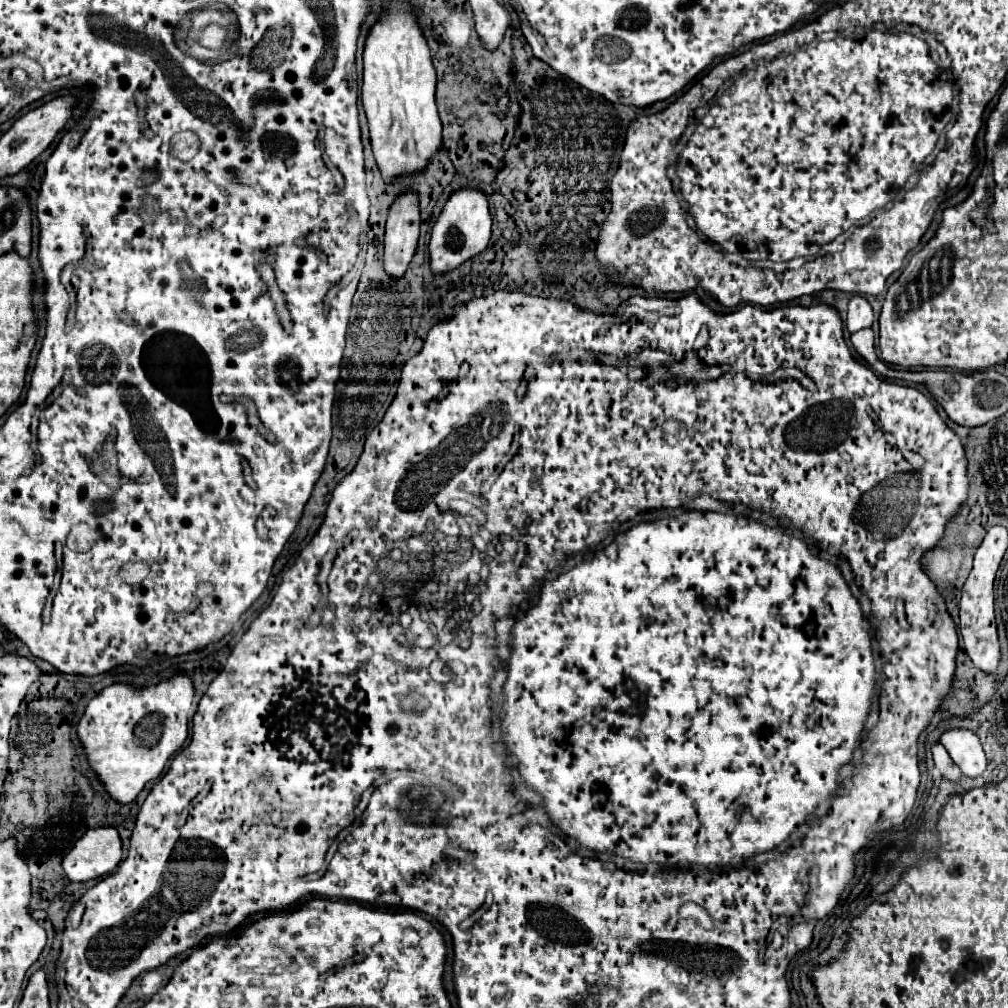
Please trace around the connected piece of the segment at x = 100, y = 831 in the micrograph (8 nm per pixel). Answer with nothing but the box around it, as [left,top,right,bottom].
[61,827,121,881]

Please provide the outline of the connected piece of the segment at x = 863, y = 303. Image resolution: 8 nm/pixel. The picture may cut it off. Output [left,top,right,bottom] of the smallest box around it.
[845,295,873,333]

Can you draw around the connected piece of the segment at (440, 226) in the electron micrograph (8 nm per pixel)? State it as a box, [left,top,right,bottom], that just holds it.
[429,189,491,275]

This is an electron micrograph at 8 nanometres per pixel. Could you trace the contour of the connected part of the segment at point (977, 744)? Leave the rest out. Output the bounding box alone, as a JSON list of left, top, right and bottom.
[939,729,987,777]

